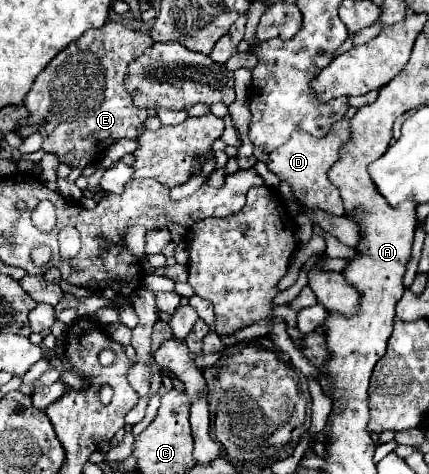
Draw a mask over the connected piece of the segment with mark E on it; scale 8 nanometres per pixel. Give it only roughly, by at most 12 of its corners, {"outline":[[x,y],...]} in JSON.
{"outline":[[88,30],[38,74],[24,106],[42,150],[86,168],[138,140],[124,88],[154,40]]}

